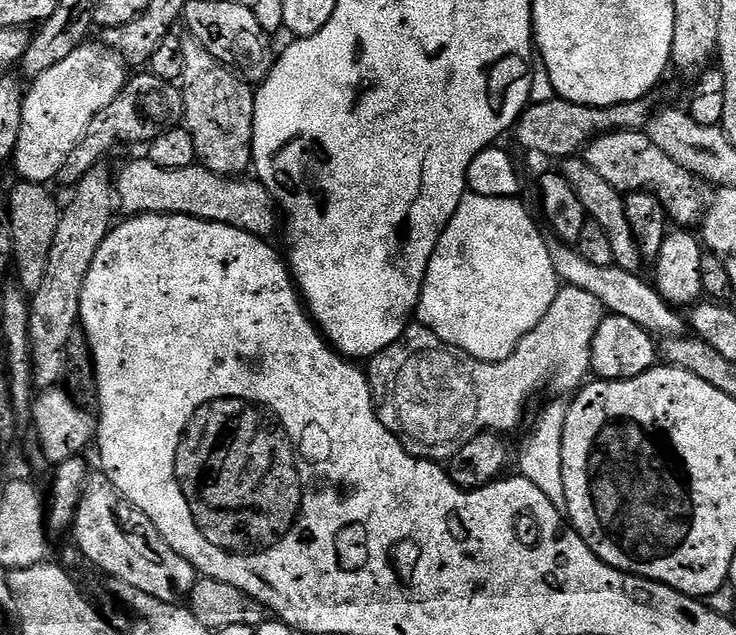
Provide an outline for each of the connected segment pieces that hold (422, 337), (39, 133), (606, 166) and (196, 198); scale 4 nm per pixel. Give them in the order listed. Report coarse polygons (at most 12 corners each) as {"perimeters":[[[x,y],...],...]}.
{"perimeters":[[[561,287],[497,364],[413,323],[367,361],[376,416],[420,460],[518,427],[592,372],[606,310]],[[103,43],[25,91],[21,181],[55,181],[98,110],[128,83]],[[647,131],[608,132],[582,159],[621,194],[656,196],[673,225],[703,221],[701,181]],[[132,160],[128,214],[193,216],[272,238],[282,213],[255,178]]]}

